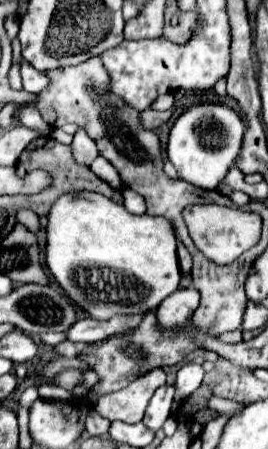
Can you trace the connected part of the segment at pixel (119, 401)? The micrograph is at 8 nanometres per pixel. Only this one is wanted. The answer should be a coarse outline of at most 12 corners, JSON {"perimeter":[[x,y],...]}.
{"perimeter":[[153,368],[127,388],[99,396],[97,414],[111,422],[143,420],[147,400],[165,382]]}

